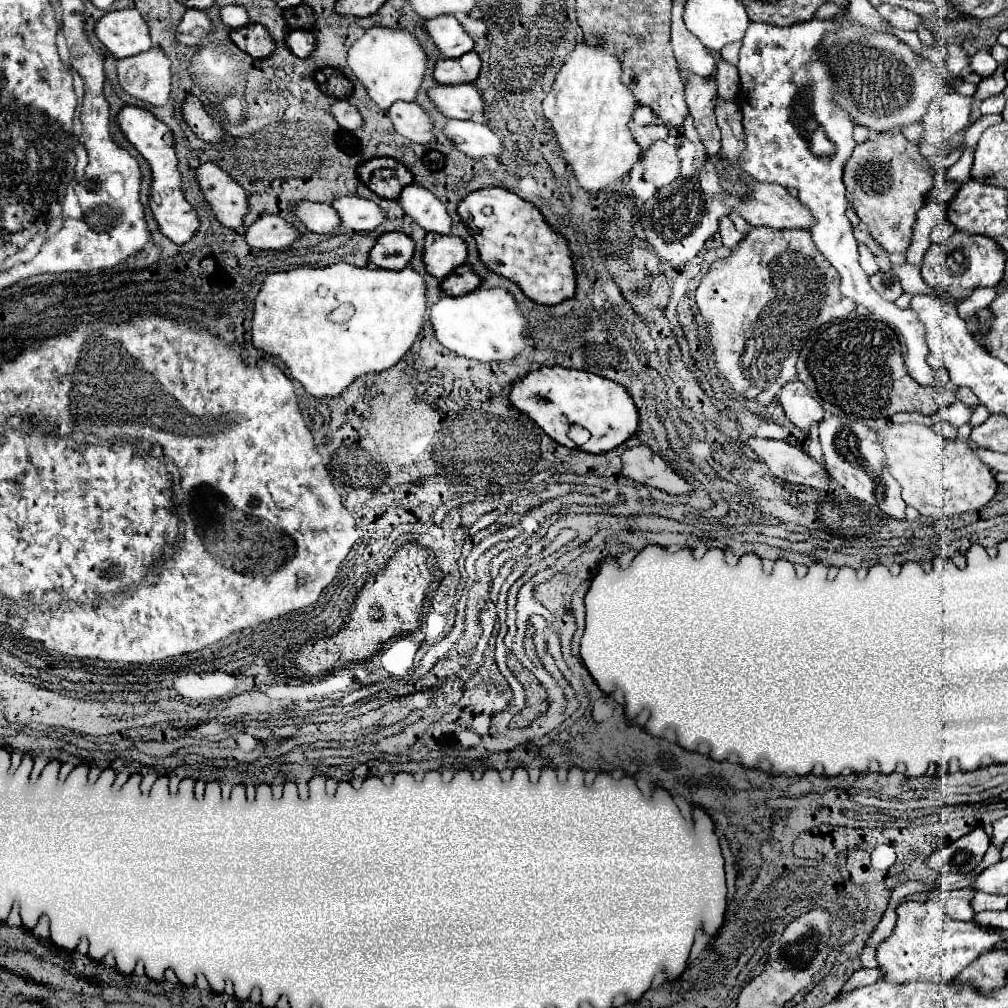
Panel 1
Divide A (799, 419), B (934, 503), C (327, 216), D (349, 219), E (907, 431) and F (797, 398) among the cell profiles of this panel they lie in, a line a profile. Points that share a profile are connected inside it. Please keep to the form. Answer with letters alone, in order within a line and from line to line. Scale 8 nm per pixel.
A F
B E
C
D

